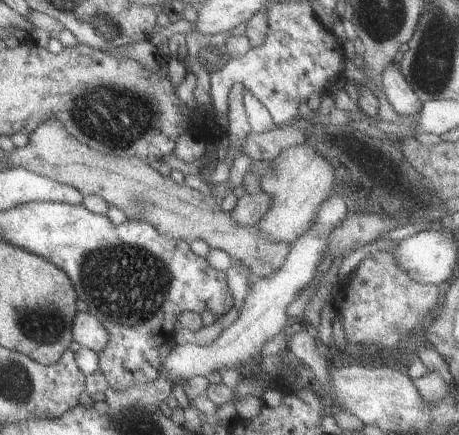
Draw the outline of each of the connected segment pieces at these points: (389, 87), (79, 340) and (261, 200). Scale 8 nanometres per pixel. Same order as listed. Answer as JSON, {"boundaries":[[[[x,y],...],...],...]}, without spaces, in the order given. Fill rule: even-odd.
{"boundaries":[[[[396,62],[385,68],[382,73],[382,86],[380,88],[383,91],[383,96],[387,99],[387,103],[397,115],[415,118],[416,114],[420,113],[422,103],[407,85]]],[[[76,312],[70,325],[70,334],[79,347],[93,349],[95,352],[105,347],[108,342],[107,332],[101,322],[86,312]]],[[[253,192],[253,194],[243,194],[237,199],[237,204],[229,212],[233,223],[237,225],[253,225],[264,216],[270,208],[272,198],[265,192]]]]}

